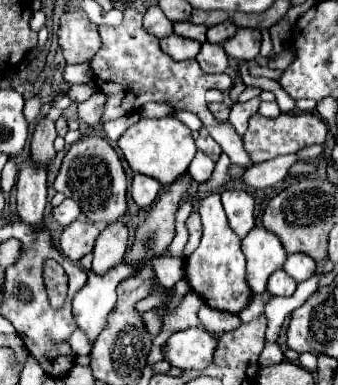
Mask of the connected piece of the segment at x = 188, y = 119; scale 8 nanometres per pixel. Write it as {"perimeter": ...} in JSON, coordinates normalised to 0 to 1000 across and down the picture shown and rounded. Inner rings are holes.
{"perimeter":[[[518,281],[512,286],[512,301],[524,306],[524,312],[536,312],[553,332],[565,332],[565,338],[589,338],[595,332],[595,312],[571,296],[571,291],[547,291],[547,286],[530,286],[530,281]]]}

